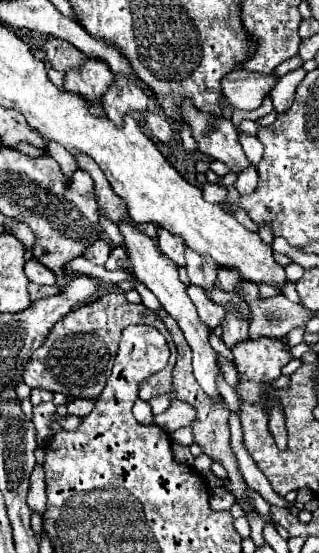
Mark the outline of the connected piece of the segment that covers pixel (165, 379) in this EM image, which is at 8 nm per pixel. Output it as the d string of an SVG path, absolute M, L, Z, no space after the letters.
M108 292L102 298L98 298L92 304L86 304L78 310L72 310L68 316L64 316L48 334L46 342L32 354L32 358L28 360L26 368L24 368L24 382L30 388L46 388L52 392L62 392L66 396L74 396L74 398L92 398L96 400L108 378L112 372L112 364L114 364L114 356L118 350L118 342L120 342L120 334L126 326L132 324L150 324L152 328L160 330L160 334L164 334L168 346L170 346L170 360L164 366L164 370L156 372L156 376L145 380L139 389L139 397L148 402L152 396L160 396L160 394L170 394L172 396L172 404L166 412L158 414L154 418L154 422L164 428L168 434L172 434L174 430L182 428L182 426L190 426L192 420L196 418L196 410L186 404L180 402L178 398L174 398L174 388L172 388L172 368L176 364L176 346L172 342L172 338L168 336L168 330L164 326L164 322L156 316L156 312L148 310L144 304L130 304L124 294L116 294L116 292Z

